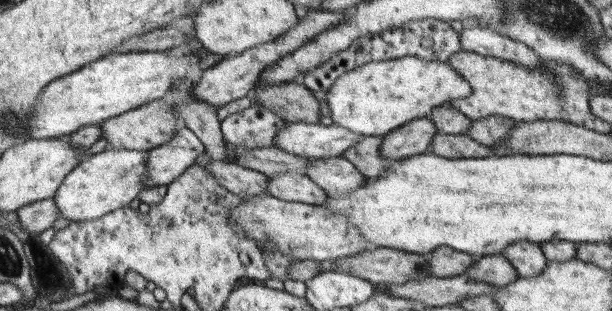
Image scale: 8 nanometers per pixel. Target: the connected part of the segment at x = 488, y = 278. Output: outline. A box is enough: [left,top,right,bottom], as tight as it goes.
[463,256,517,286]

